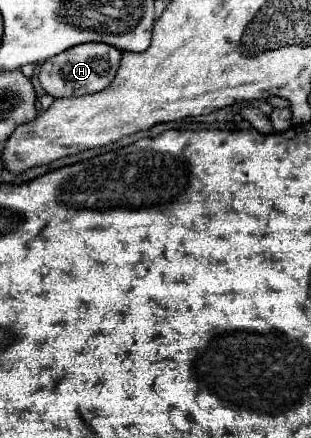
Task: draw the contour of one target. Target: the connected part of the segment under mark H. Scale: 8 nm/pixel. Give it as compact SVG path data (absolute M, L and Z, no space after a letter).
M78 44L70 48L68 52L62 52L58 56L52 56L52 60L46 60L40 68L40 84L42 88L54 96L54 98L70 98L70 96L86 96L104 90L112 78L118 72L122 52L112 48L110 44Z

